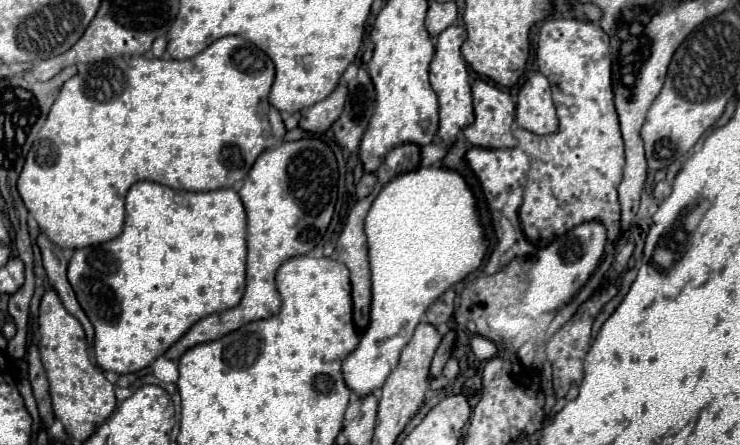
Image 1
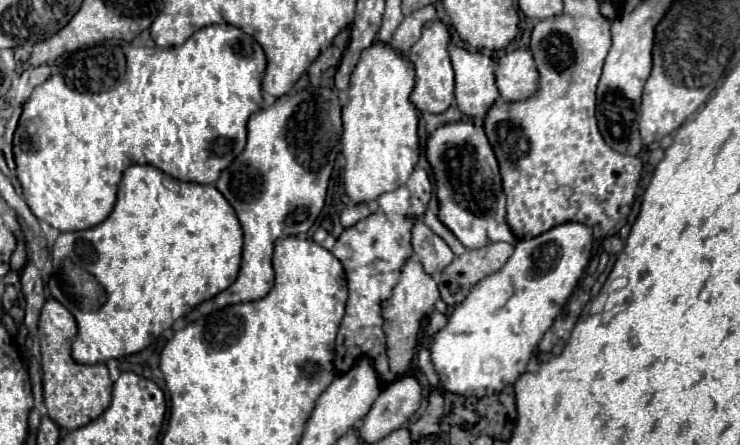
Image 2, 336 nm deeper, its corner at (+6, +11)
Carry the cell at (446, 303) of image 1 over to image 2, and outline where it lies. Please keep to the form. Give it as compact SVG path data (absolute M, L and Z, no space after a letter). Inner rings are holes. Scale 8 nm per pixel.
M416 218L412 226L412 248L428 274L442 272L442 268L446 268L446 264L454 260L448 244L440 236L436 236L420 218Z

